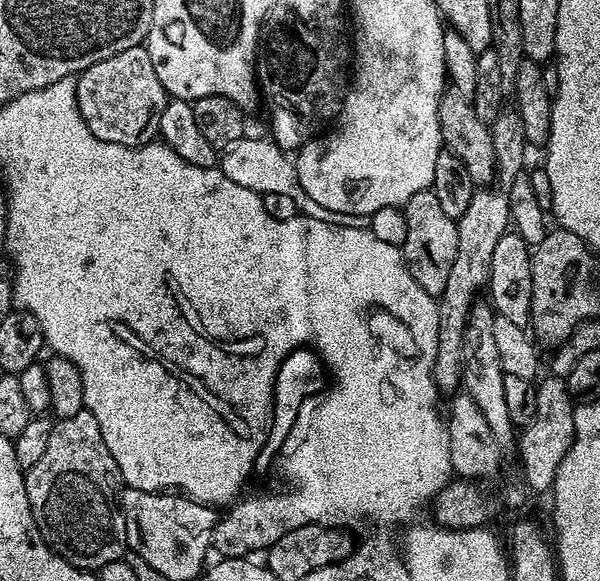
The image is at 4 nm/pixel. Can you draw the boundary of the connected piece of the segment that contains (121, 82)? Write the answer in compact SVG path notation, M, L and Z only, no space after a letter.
M144 46L122 50L122 54L94 62L94 66L79 73L76 97L82 118L86 126L90 126L90 134L102 138L102 142L114 142L127 148L141 148L159 137L162 110L166 110L170 99L162 82L158 82L158 74L154 74L154 65Z

